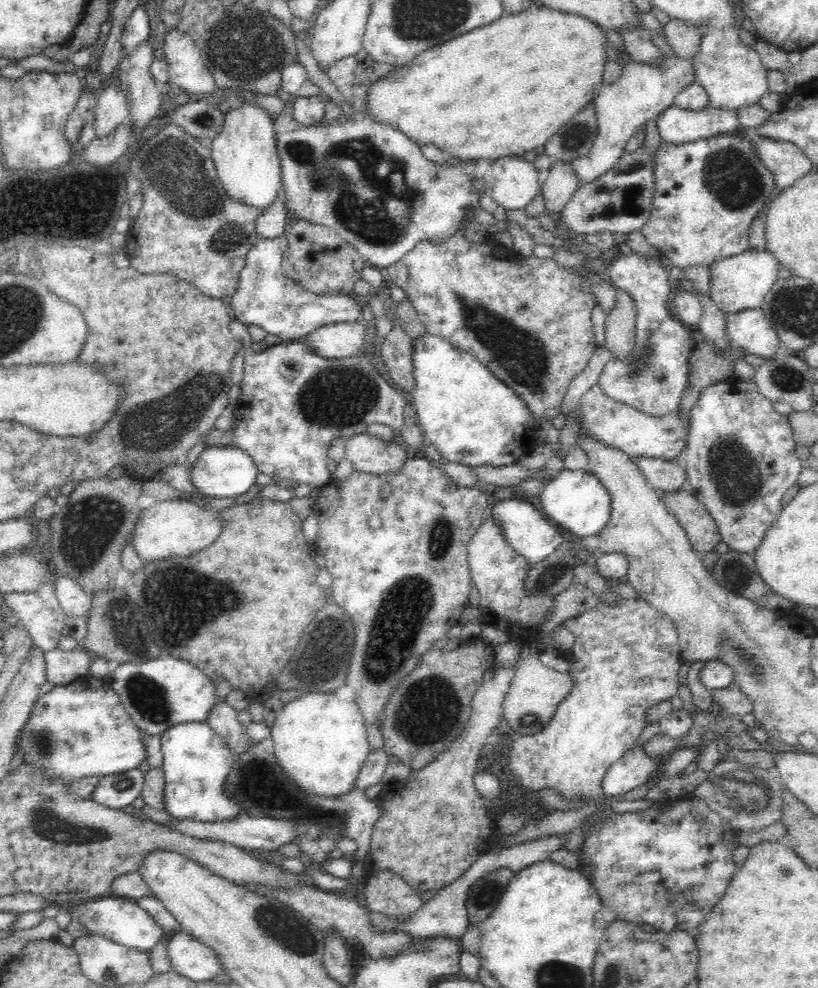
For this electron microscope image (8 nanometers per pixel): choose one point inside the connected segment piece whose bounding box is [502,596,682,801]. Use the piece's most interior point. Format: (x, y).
(625, 658)

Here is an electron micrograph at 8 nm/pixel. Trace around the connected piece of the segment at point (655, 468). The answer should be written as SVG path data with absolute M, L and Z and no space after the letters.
M636 456L633 460L646 477L646 482L655 490L674 492L674 490L687 487L687 473L685 467L680 466L680 460L649 456Z

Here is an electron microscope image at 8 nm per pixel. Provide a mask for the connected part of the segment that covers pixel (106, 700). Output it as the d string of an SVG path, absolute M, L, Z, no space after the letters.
M90 674L38 696L18 734L15 753L22 754L23 764L35 766L51 784L118 774L146 759L142 731L132 723L108 680Z

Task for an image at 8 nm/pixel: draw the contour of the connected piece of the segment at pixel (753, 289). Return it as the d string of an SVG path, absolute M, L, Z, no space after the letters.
M749 247L738 255L718 260L709 267L711 300L720 311L730 314L750 308L761 308L770 290L779 280L780 264L767 250Z

